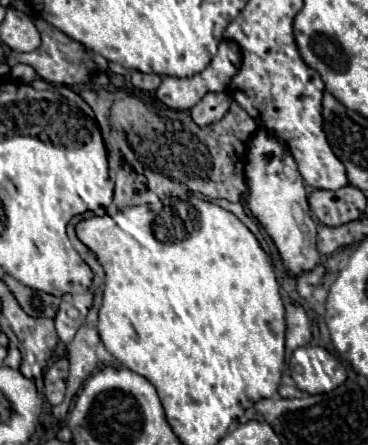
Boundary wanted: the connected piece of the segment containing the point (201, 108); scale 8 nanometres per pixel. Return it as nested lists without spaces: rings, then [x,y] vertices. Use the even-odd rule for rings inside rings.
[[[221,92],[221,94],[205,94],[199,104],[195,104],[195,108],[191,108],[191,118],[195,120],[195,124],[199,126],[207,126],[207,124],[215,124],[219,122],[225,114],[227,108],[231,106],[231,96]]]

